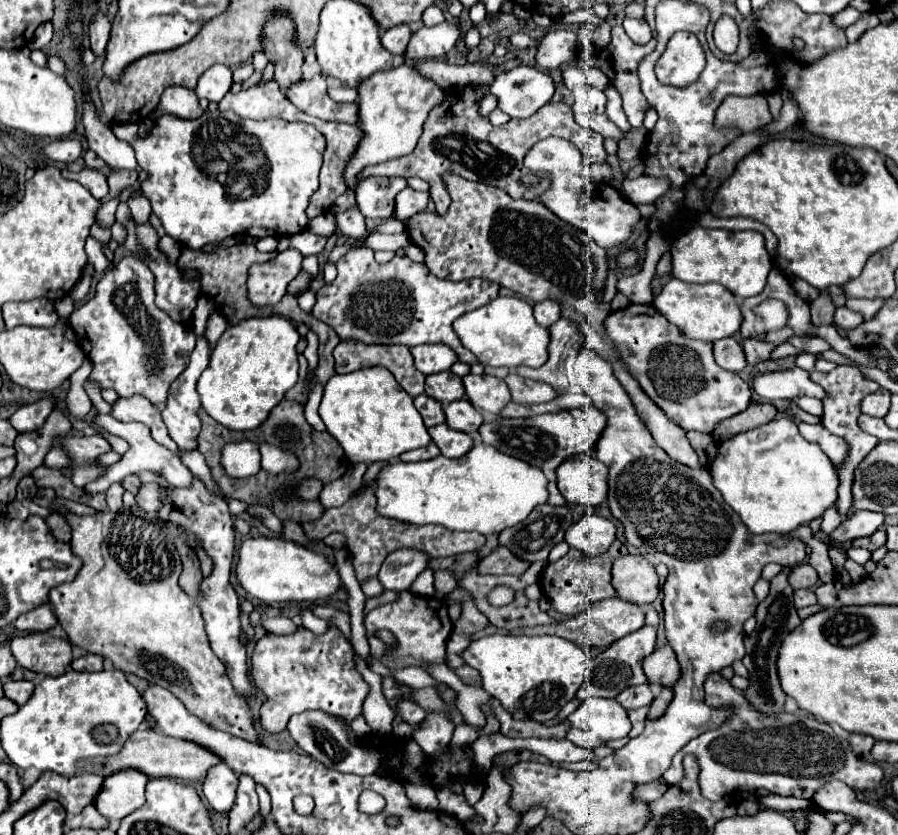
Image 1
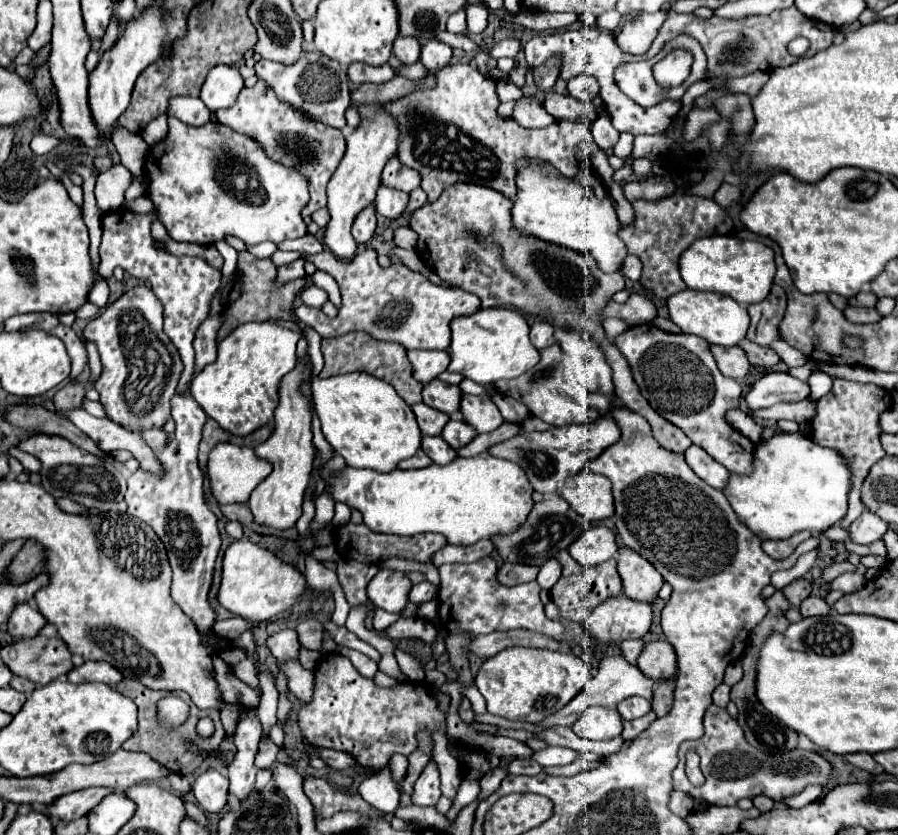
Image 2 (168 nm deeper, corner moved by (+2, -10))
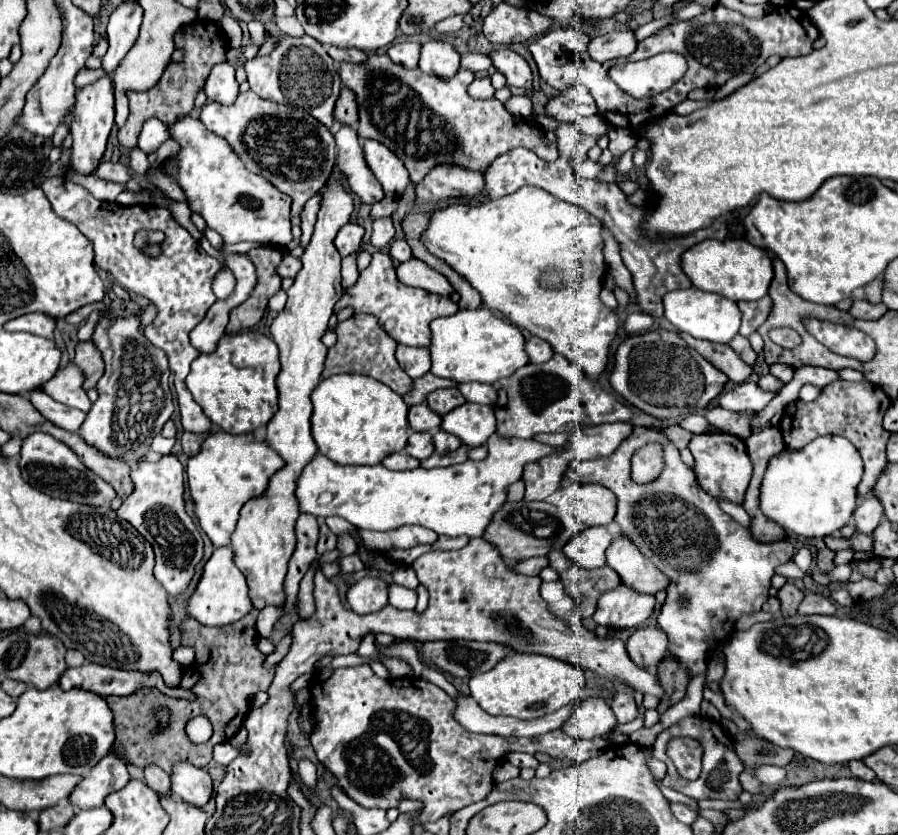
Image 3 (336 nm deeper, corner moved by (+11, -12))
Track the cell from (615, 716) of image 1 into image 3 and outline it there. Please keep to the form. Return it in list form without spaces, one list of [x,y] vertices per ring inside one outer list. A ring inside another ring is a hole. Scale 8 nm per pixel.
[[[586,697],[574,707],[562,731],[572,739],[594,739],[604,737],[614,725],[616,717],[610,705],[602,697]]]

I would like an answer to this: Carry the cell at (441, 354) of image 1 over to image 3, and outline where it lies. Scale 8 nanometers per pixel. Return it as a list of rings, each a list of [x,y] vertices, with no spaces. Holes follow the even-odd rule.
[[[398,345],[396,359],[400,367],[412,377],[418,379],[430,371],[430,349],[428,347],[404,347]]]

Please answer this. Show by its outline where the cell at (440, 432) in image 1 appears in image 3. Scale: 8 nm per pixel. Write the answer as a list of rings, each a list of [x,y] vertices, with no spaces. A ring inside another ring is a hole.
[[[410,433],[408,437],[408,443],[406,443],[406,449],[404,449],[408,455],[416,457],[418,461],[424,461],[428,459],[432,453],[434,453],[434,445],[432,445],[432,435],[430,433]]]

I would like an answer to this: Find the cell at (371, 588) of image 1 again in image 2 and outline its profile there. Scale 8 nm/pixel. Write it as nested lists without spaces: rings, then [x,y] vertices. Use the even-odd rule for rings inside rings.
[[[379,607],[373,609],[373,627],[375,627],[377,631],[383,631],[383,629],[389,627],[391,623],[395,623],[397,619],[399,619],[397,613],[385,613],[385,611],[379,609]]]

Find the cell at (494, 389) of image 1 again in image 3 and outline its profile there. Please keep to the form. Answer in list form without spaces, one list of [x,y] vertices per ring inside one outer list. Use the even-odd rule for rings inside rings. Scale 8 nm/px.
[[[464,403],[442,417],[442,431],[456,435],[464,445],[480,447],[496,431],[496,417],[490,405]]]

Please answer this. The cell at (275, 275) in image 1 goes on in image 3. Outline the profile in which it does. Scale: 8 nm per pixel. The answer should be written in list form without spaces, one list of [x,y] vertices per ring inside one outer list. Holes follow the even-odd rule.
[[[284,255],[282,263],[278,265],[278,275],[280,277],[296,277],[296,273],[300,271],[300,259],[292,257],[292,255]]]

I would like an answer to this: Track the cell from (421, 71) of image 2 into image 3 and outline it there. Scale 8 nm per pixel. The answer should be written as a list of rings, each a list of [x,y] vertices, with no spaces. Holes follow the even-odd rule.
[[[366,55],[364,63],[350,63],[342,61],[338,67],[338,75],[342,85],[352,89],[356,93],[356,103],[358,103],[358,135],[360,139],[376,139],[384,143],[388,149],[392,149],[406,165],[410,179],[414,183],[420,183],[424,179],[424,173],[432,169],[432,165],[440,163],[456,163],[456,165],[466,165],[468,169],[476,169],[484,173],[484,169],[502,153],[516,149],[516,147],[526,147],[534,151],[538,157],[544,161],[556,161],[560,157],[558,145],[556,145],[556,135],[554,131],[546,131],[534,121],[526,121],[522,117],[510,115],[504,105],[498,99],[486,99],[486,101],[476,101],[468,95],[468,85],[474,81],[474,73],[468,69],[460,69],[452,79],[436,79],[432,75],[422,73],[420,69],[406,69],[402,65],[392,63],[388,55]]]

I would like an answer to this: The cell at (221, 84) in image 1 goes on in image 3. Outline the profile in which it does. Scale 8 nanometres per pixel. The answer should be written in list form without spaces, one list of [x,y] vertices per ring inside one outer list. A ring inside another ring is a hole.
[[[228,61],[218,63],[210,71],[210,75],[206,79],[206,87],[204,87],[208,101],[216,101],[222,105],[234,103],[234,99],[238,97],[238,81],[236,81],[234,73],[236,73],[236,69]]]

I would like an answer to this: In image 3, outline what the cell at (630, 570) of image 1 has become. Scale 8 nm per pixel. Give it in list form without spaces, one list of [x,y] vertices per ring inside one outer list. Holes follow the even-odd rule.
[[[616,537],[612,541],[606,551],[606,563],[622,577],[624,585],[630,585],[642,593],[654,595],[666,589],[670,583],[670,579],[626,537]]]

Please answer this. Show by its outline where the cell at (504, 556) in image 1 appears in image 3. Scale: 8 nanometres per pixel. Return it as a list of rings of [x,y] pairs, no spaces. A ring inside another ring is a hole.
[[[538,557],[538,559],[528,559],[516,565],[514,571],[524,573],[524,575],[538,575],[544,567],[548,567],[548,557]]]

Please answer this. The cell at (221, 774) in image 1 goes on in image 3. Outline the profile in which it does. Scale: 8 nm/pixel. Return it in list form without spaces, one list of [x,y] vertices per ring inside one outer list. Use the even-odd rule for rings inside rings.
[[[178,761],[172,765],[170,791],[182,801],[202,807],[212,797],[212,779],[204,769],[198,769],[188,761]]]

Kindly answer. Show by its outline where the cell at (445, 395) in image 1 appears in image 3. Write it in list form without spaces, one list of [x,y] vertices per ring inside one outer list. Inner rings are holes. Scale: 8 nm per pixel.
[[[448,387],[448,389],[436,389],[432,395],[428,395],[426,403],[438,415],[446,415],[448,411],[452,411],[452,409],[460,407],[462,403],[466,403],[466,399],[456,387]]]

